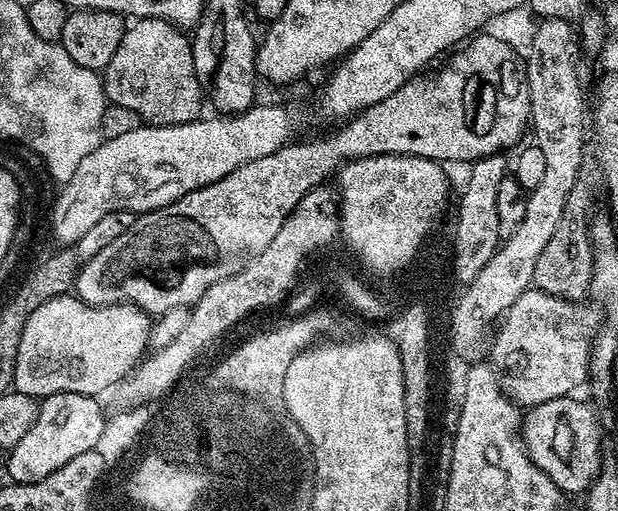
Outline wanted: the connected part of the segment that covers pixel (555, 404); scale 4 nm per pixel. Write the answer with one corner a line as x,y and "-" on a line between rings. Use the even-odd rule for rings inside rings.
577,396
548,399
548,403
529,406
520,426
520,440
526,454
556,483
563,494
585,494
594,482
602,462
602,425
590,405
577,401

